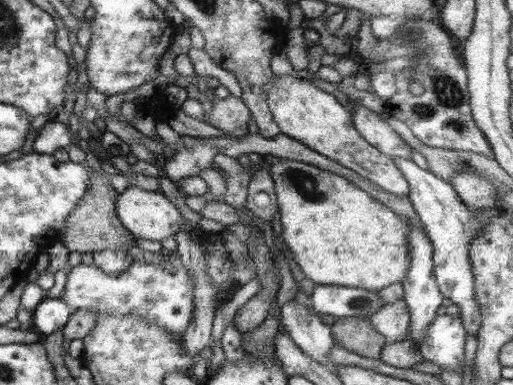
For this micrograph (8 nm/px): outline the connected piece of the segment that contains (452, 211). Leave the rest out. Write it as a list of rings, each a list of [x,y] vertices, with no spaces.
[[[391,157],[391,162],[395,163],[399,172],[403,174],[403,178],[407,180],[407,199],[413,206],[413,210],[417,212],[419,222],[423,224],[424,233],[431,241],[433,276],[435,276],[439,294],[451,300],[452,305],[456,306],[463,330],[467,335],[476,337],[481,324],[480,308],[474,301],[474,280],[471,276],[467,243],[485,225],[485,221],[491,219],[495,209],[484,208],[481,212],[473,212],[461,203],[450,182],[441,180],[429,170],[419,168],[410,159]]]

